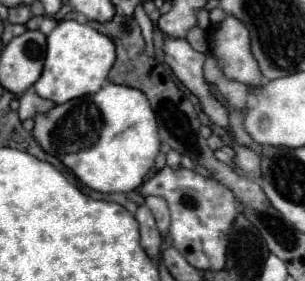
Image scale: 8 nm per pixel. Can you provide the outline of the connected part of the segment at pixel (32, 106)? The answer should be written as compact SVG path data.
M32 89L22 93L18 97L18 101L20 101L20 109L18 111L20 111L20 119L22 121L24 119L32 119L36 115L36 111L48 111L48 109L54 107L54 103L50 103L46 99L40 99Z

